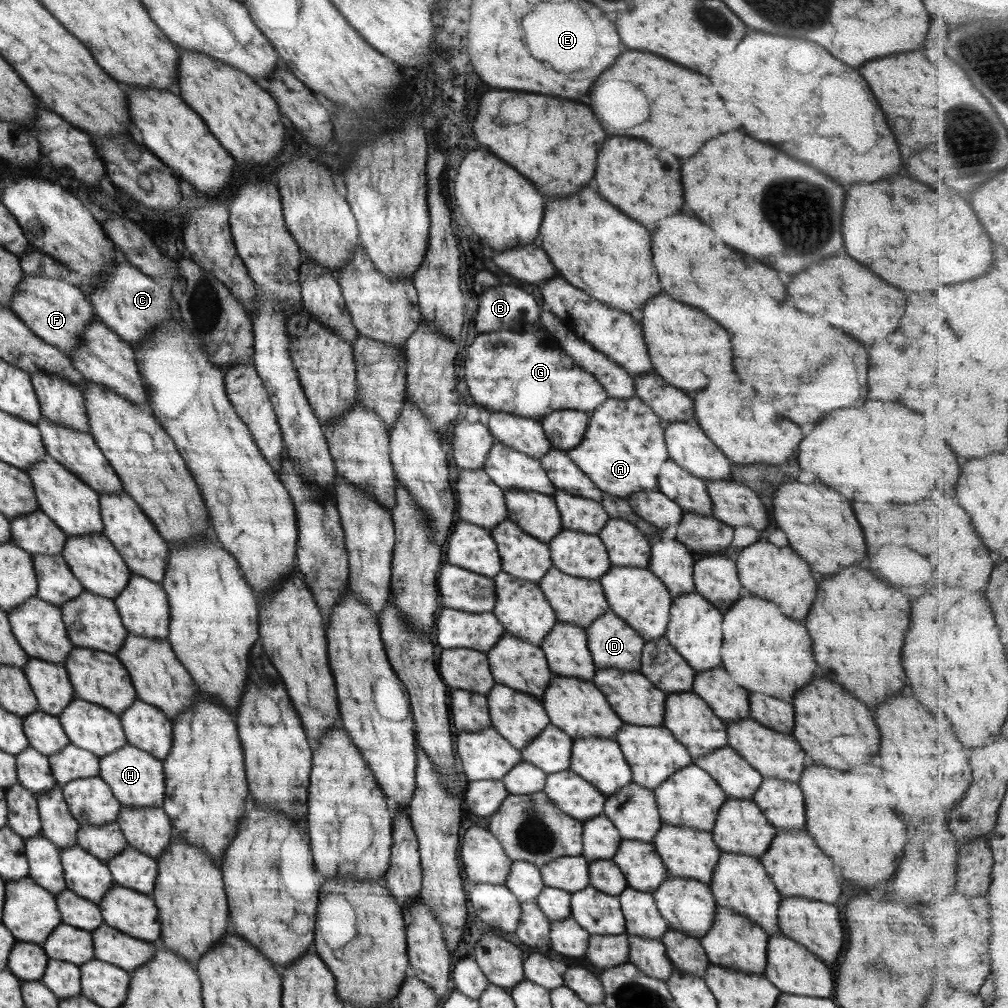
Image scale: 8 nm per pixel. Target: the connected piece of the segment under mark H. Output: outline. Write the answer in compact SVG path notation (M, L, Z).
M126 744L115 752L99 758L98 777L110 788L120 806L159 808L164 799L164 770L162 761L133 745Z

